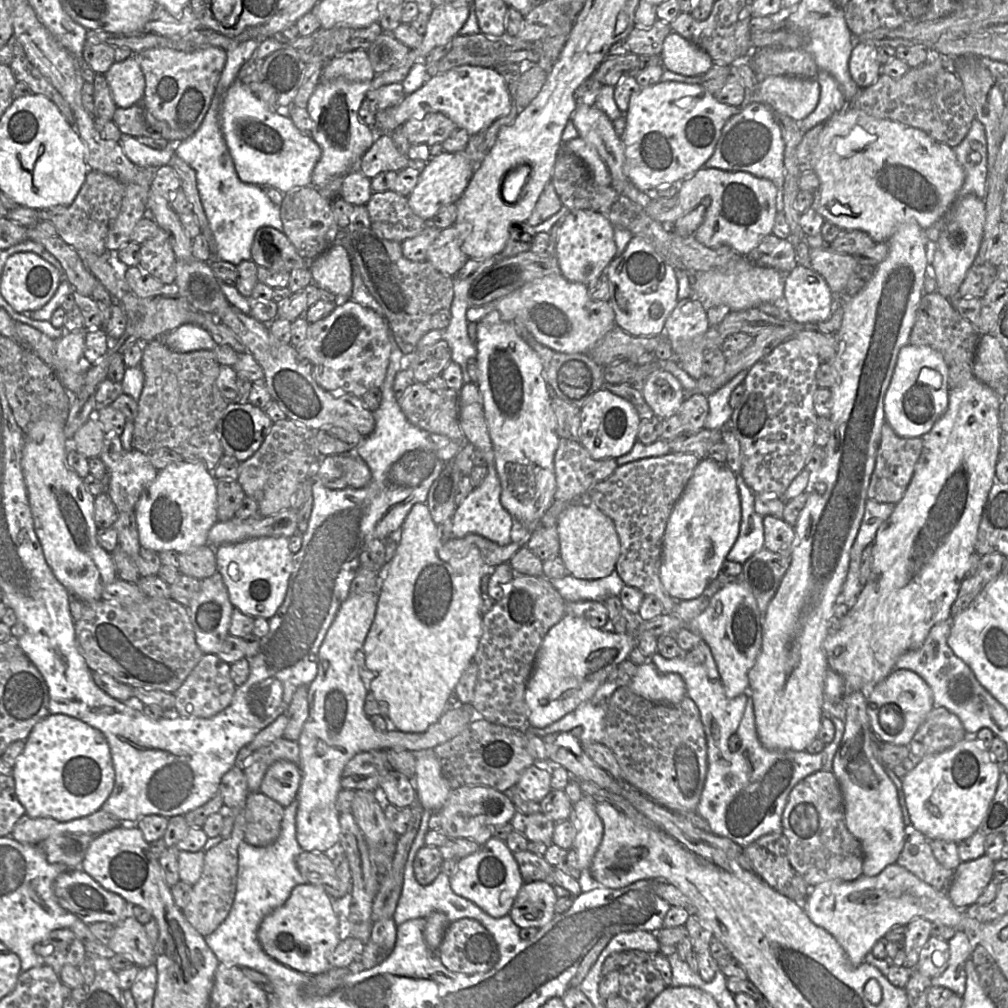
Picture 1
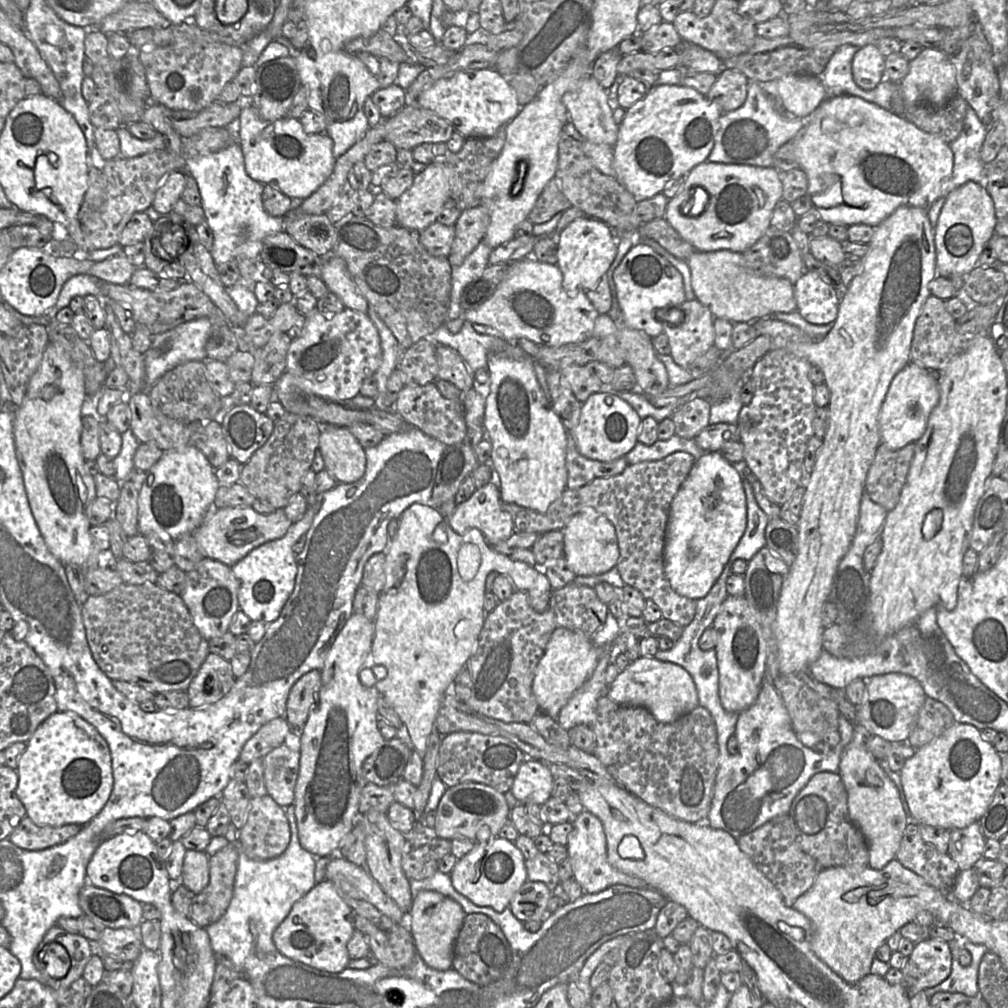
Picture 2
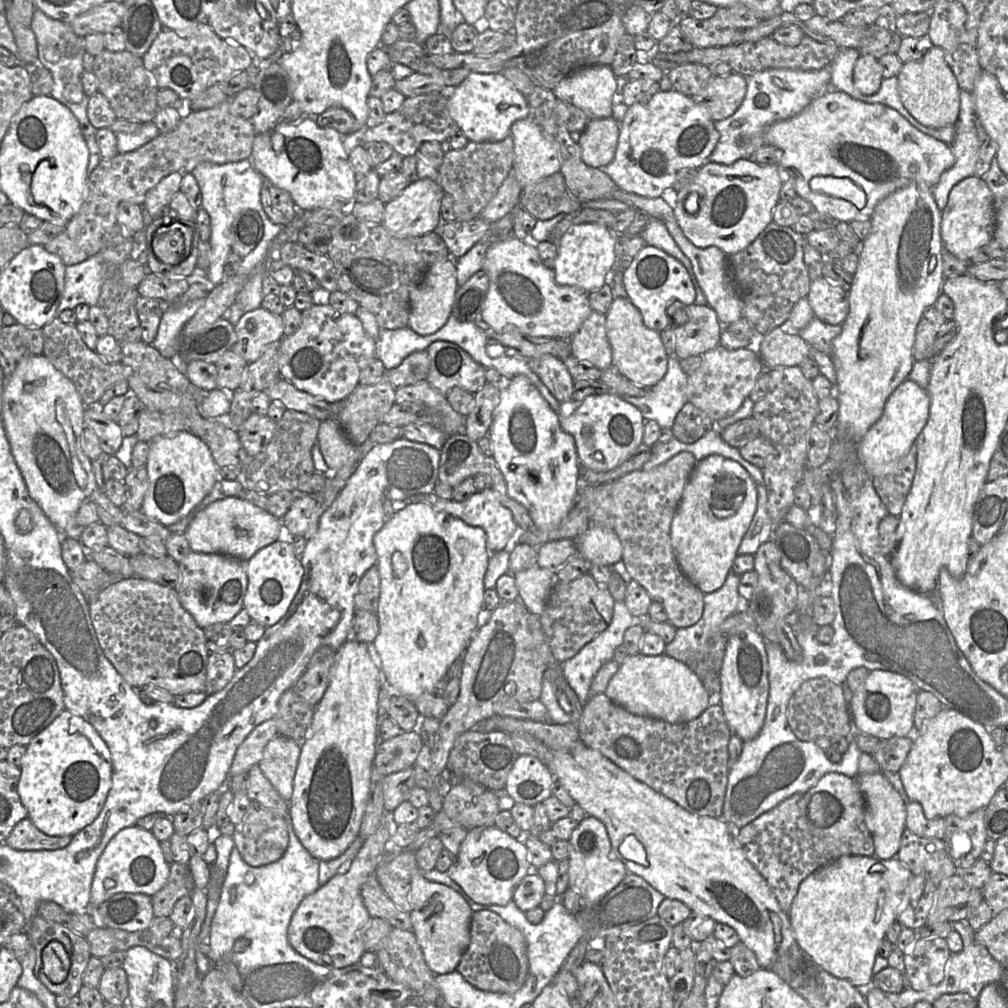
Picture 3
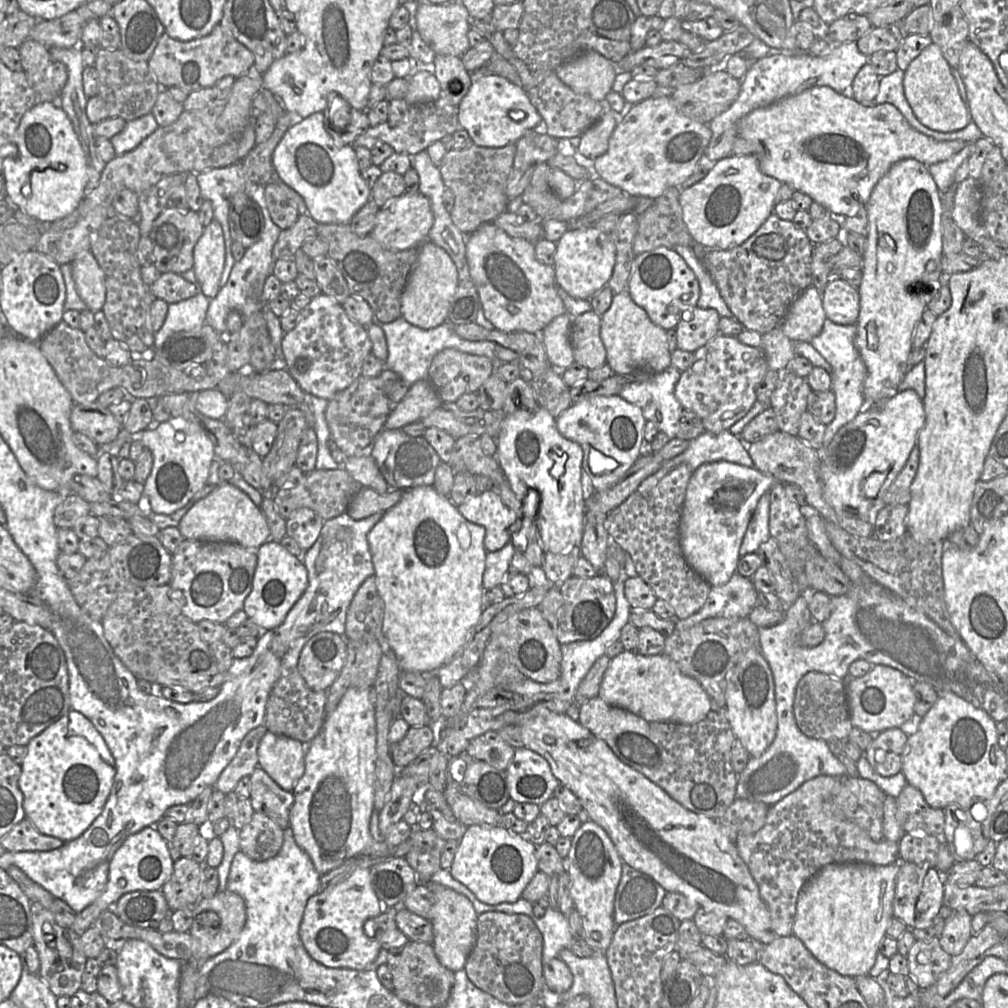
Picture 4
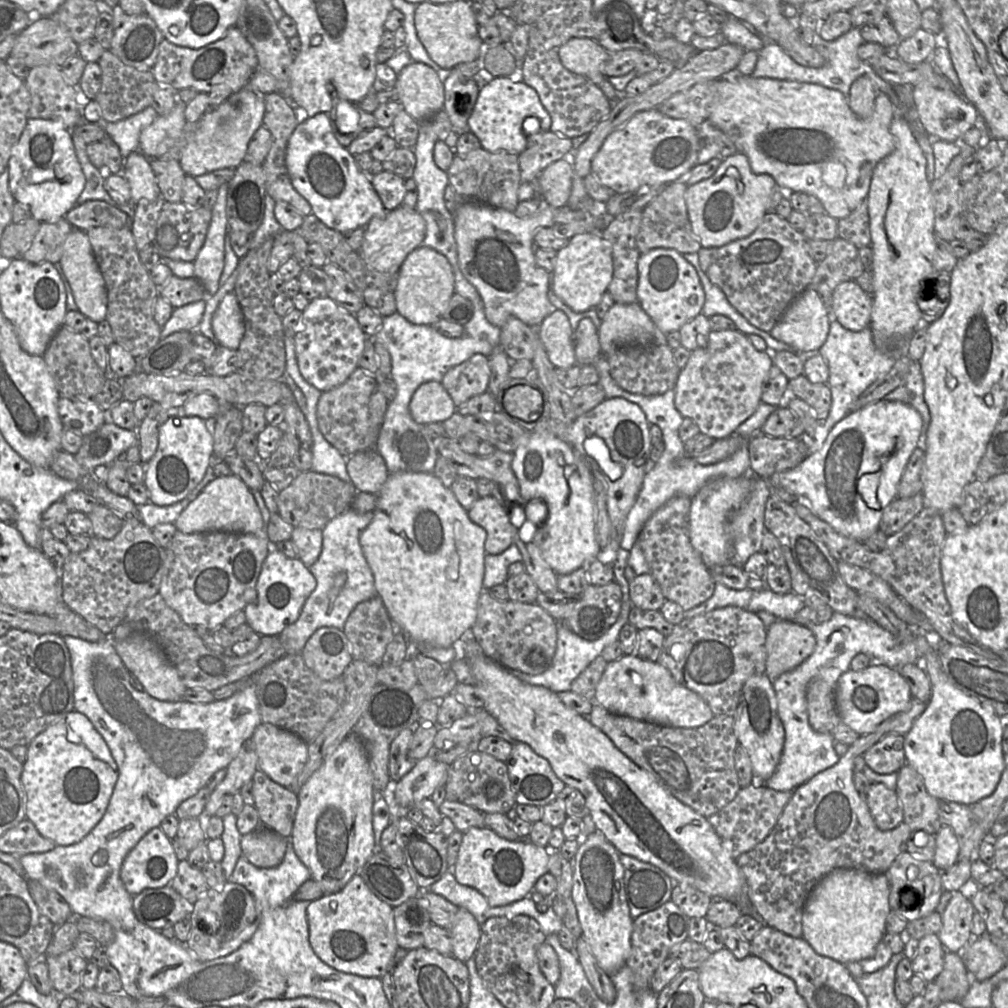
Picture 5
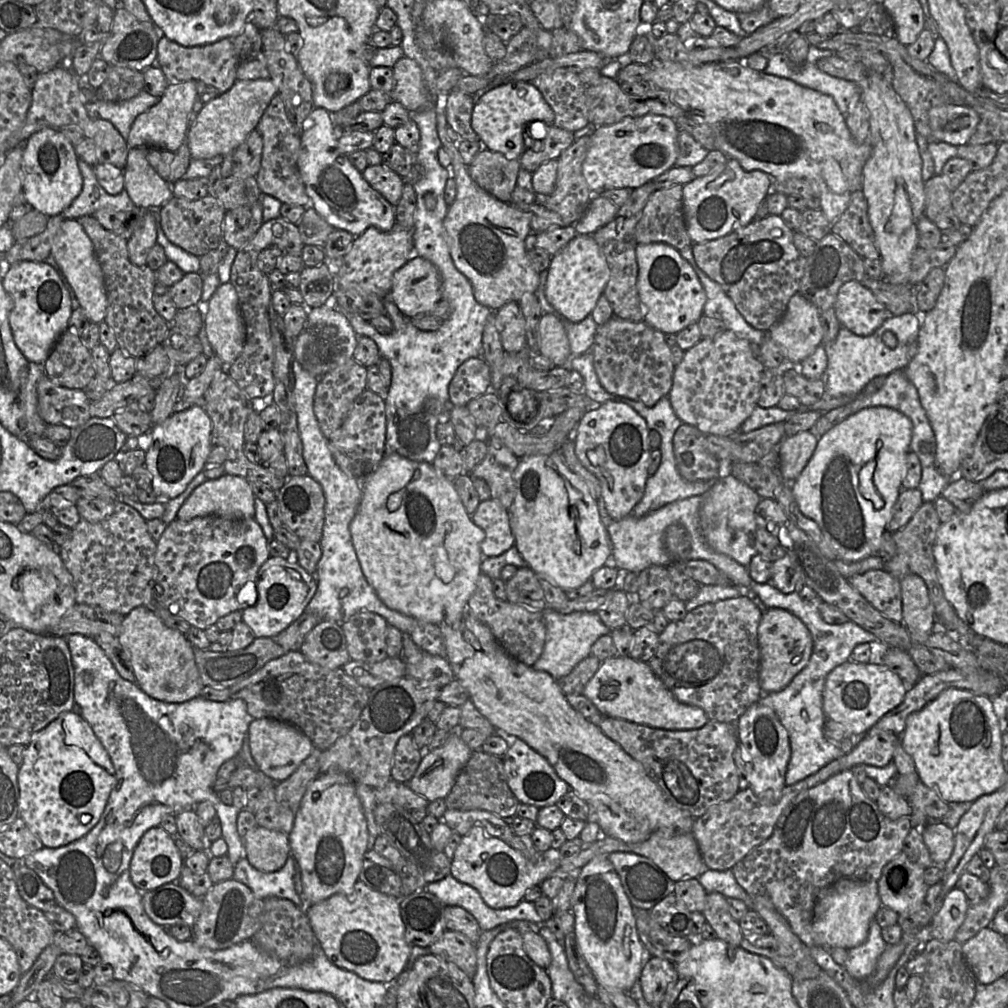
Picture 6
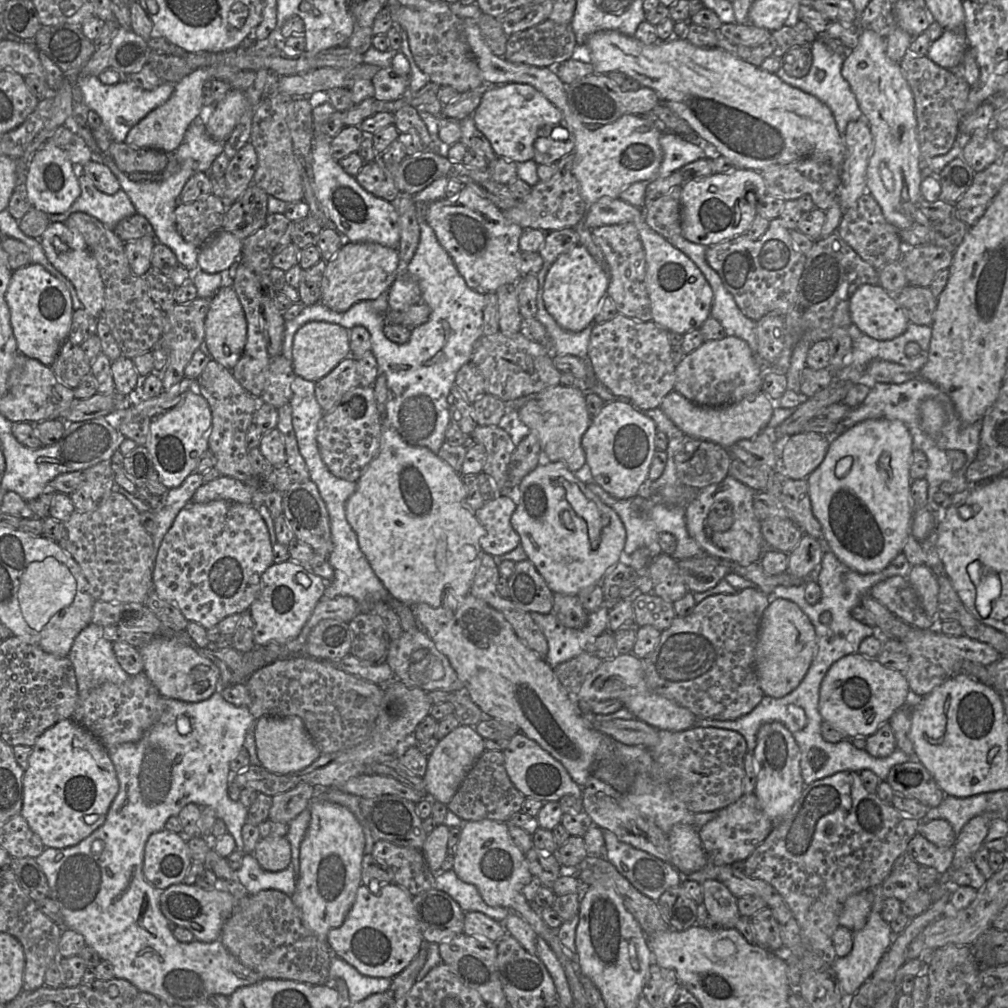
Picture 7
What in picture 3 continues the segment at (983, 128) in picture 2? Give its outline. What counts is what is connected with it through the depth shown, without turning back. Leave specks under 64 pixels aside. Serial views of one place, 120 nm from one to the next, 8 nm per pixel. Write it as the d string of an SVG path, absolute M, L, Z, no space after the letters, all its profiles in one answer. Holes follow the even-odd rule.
M960 90L960 110L955 128L955 137L950 144L955 155L954 165L942 173L932 188L933 197L940 210L948 202L951 189L961 180L975 175L975 165L983 141L977 134L975 102L972 93Z

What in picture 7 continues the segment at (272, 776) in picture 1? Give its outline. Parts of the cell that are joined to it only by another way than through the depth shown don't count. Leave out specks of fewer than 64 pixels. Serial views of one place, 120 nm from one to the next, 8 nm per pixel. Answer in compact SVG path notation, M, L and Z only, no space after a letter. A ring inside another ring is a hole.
M296 715L258 718L256 720L255 742L261 766L275 774L300 771L312 764L321 755L303 720Z

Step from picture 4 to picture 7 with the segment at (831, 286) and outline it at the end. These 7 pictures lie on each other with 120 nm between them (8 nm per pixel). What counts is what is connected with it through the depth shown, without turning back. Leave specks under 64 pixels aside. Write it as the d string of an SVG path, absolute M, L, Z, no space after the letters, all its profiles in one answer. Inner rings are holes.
M878 283L860 285L850 297L849 311L855 327L879 340L899 336L909 324L894 296Z

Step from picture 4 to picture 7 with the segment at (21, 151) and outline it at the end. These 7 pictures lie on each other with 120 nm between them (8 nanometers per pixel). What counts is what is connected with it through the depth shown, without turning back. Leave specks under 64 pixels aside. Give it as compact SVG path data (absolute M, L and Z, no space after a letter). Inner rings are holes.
M45 143L34 155L25 181L32 207L48 214L57 215L67 211L81 194L76 166L62 148Z

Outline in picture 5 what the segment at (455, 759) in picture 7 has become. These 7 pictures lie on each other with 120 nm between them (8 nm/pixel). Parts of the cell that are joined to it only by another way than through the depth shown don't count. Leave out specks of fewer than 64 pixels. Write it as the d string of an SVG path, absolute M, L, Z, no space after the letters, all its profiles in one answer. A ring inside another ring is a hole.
M433 756L416 761L415 766L395 784L394 796L402 809L430 798L434 790L446 784L450 765L437 761Z

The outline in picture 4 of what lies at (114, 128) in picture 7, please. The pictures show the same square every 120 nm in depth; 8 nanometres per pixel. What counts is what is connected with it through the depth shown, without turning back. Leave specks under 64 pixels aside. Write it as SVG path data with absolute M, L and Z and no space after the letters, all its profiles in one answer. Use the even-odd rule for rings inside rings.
M152 113L127 121L123 130L110 139L116 156L134 150L158 127Z

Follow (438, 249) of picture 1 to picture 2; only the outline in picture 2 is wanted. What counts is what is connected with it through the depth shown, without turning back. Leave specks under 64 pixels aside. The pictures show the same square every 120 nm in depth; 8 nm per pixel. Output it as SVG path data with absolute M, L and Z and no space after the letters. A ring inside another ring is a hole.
M483 206L463 210L454 225L455 238L447 259L452 267L460 266L484 239L490 223L488 209Z

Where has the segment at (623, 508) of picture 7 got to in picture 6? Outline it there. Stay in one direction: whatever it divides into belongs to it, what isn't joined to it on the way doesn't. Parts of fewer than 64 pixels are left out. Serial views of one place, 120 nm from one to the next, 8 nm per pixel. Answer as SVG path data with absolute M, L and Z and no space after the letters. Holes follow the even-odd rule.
M702 496L674 501L652 511L645 516L635 517L632 514L621 520L611 519L608 526L608 534L612 543L612 557L618 570L627 570L640 573L650 566L665 566L671 564L671 557L668 555L664 542L665 529L675 523L682 524L691 536L691 547L687 560L706 560L723 572L733 584L749 588L754 580L751 578L747 566L743 566L729 556L712 549L703 536L699 510Z

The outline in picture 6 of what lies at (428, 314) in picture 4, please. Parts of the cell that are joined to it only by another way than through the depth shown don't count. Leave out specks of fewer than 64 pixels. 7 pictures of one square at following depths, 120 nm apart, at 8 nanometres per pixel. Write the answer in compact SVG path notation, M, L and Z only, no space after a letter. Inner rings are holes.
M415 256L395 272L390 299L407 318L430 314L442 299L437 268L429 260Z

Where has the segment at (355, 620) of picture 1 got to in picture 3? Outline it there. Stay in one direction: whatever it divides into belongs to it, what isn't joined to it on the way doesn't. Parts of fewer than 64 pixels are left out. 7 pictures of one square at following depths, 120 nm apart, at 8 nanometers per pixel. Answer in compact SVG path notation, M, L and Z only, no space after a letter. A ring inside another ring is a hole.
M346 640L335 652L328 687L301 742L289 800L294 833L318 861L340 856L359 837L369 801L373 761L382 742L378 734L382 686L383 675L372 661L372 647Z

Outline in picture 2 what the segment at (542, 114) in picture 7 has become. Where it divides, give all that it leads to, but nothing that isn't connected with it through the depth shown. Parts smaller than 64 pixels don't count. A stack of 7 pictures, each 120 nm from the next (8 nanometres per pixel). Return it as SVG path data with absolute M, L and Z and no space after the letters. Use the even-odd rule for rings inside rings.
M495 68L461 71L451 78L441 79L423 91L417 97L416 104L446 120L466 139L493 137L503 125L514 119L521 109L508 78L504 78Z

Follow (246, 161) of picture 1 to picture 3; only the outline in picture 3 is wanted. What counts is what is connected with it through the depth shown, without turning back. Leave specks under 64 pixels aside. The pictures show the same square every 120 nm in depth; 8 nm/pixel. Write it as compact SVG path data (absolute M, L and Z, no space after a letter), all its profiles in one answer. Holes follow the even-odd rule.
M311 116L290 124L277 123L272 129L256 134L250 159L264 179L290 194L299 211L344 208L355 202L356 175L344 148L343 136L334 129L320 128Z

